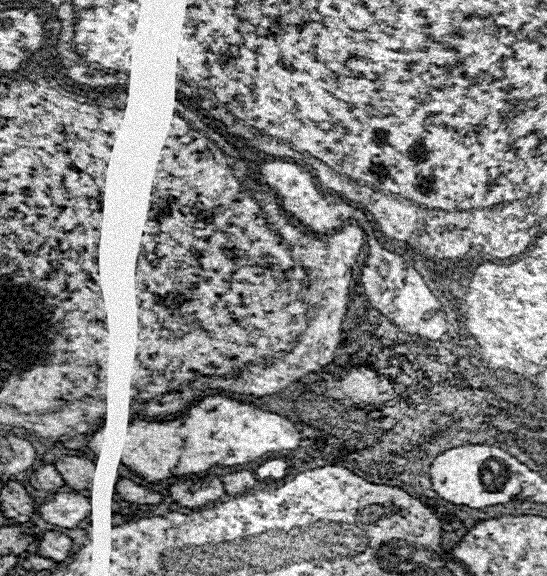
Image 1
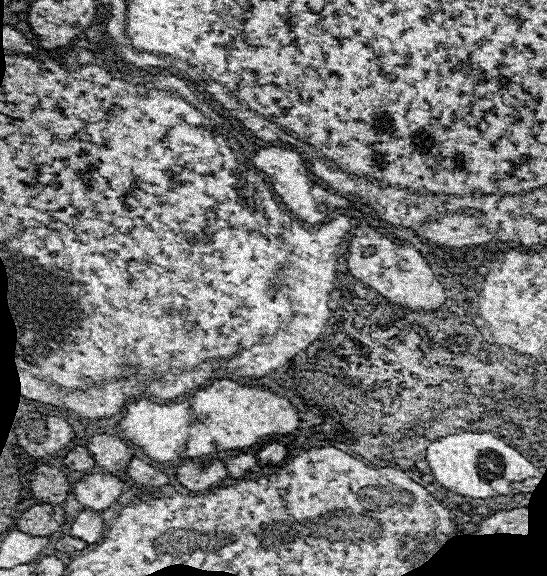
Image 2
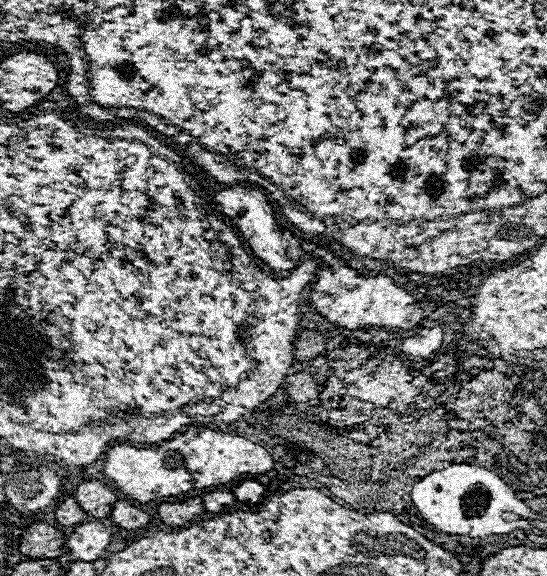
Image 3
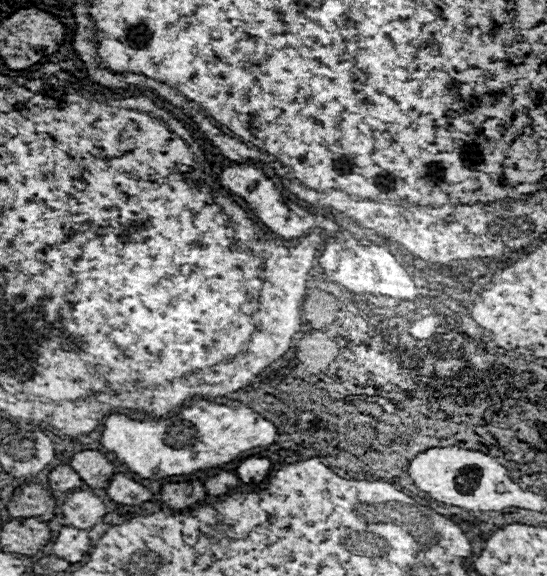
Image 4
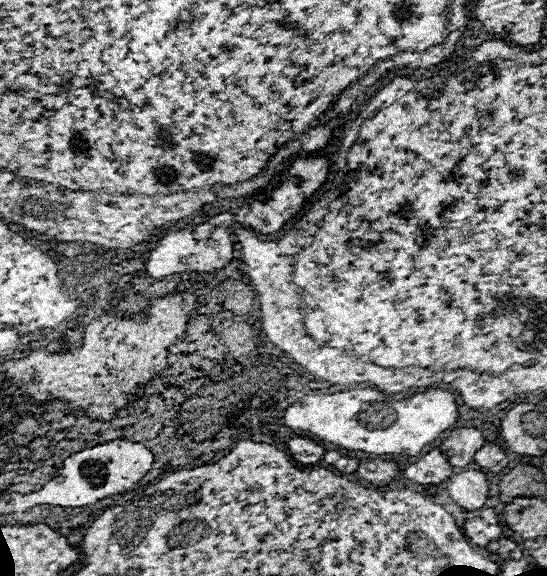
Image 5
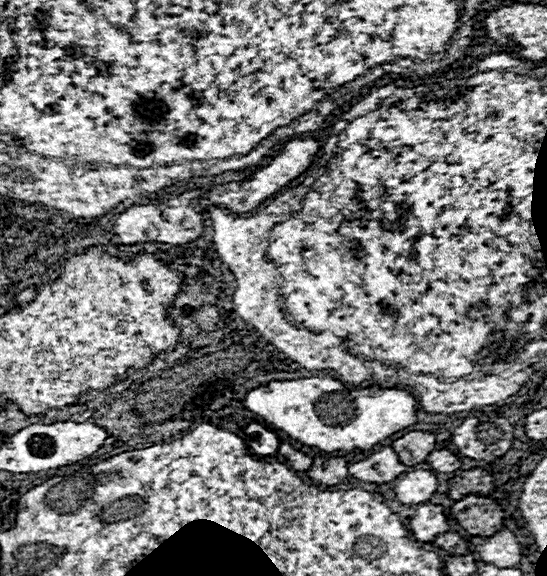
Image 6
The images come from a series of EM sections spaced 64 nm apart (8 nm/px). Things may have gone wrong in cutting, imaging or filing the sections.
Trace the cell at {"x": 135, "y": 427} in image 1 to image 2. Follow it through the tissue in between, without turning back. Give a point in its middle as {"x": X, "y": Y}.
{"x": 226, "y": 416}

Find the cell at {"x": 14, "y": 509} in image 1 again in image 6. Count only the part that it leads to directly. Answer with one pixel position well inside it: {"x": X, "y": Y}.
{"x": 475, "y": 481}

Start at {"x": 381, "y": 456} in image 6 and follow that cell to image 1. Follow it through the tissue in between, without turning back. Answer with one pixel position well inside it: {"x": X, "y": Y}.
{"x": 130, "y": 491}

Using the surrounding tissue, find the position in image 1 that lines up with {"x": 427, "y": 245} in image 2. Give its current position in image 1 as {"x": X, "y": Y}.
{"x": 420, "y": 257}

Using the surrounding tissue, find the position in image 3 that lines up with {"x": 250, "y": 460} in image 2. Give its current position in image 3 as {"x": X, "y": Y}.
{"x": 228, "y": 496}

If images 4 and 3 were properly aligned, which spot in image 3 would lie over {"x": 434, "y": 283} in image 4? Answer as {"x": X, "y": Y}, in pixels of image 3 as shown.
{"x": 435, "y": 294}

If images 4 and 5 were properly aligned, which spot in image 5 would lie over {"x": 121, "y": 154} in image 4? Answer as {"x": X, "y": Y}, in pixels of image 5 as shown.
{"x": 420, "y": 140}

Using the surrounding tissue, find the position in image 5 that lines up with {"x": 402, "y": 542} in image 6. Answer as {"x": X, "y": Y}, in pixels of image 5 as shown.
{"x": 460, "y": 545}

